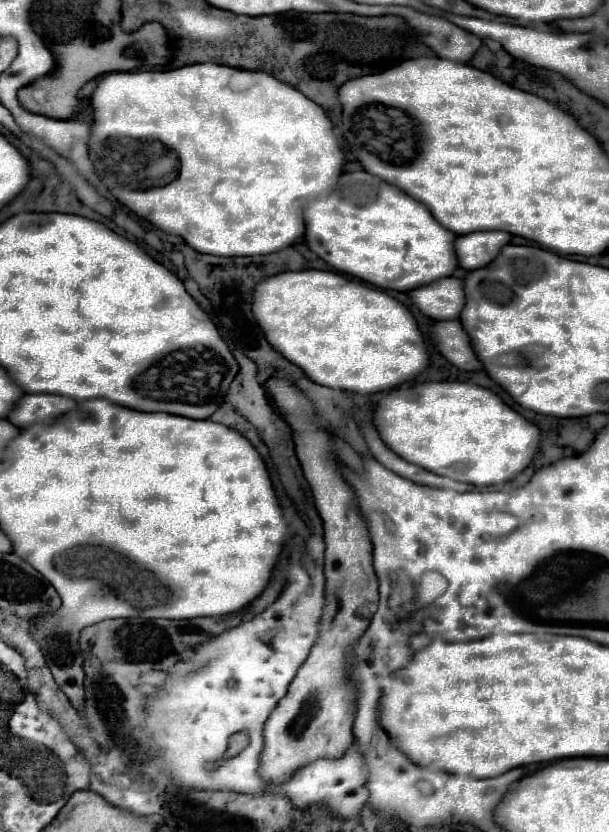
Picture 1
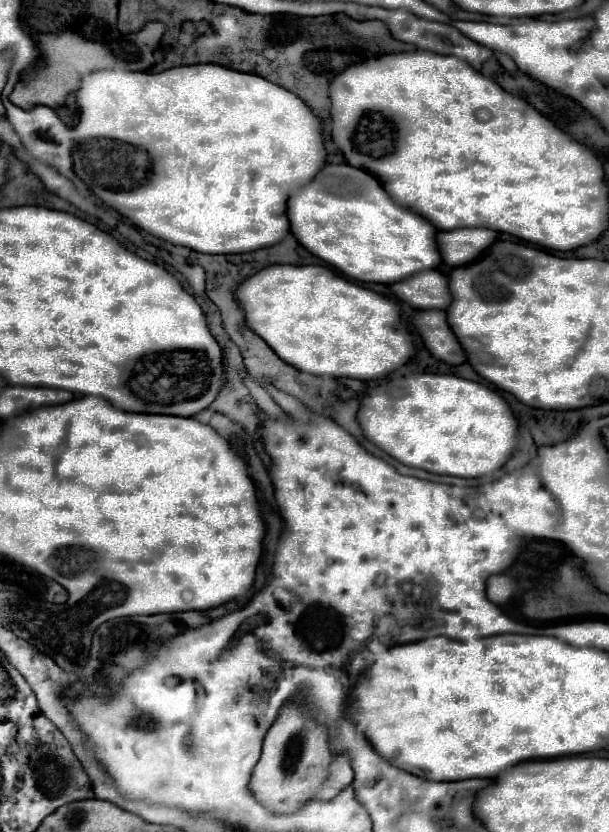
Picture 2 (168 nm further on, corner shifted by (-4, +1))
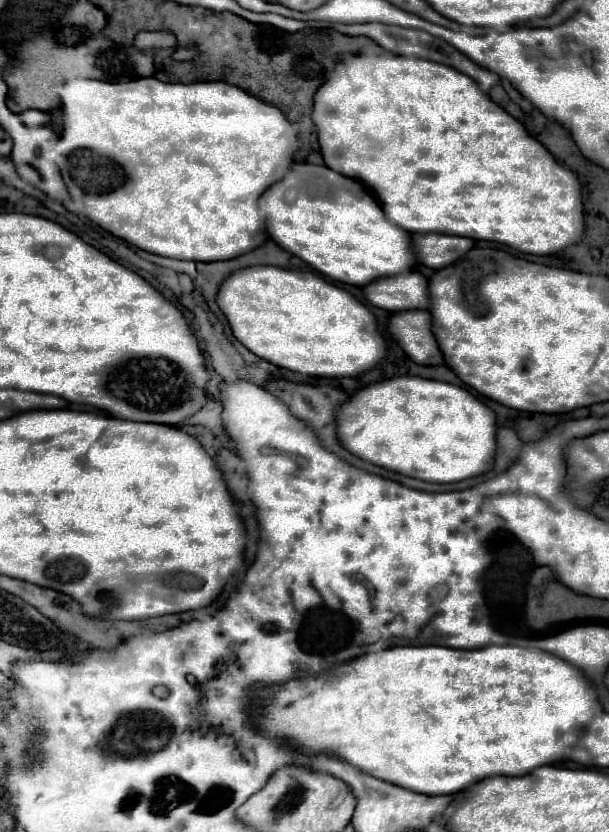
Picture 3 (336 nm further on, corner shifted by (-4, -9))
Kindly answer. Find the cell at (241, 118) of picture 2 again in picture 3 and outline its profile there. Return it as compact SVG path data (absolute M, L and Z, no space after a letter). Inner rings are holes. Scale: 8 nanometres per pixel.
M142 77L124 83L108 83L96 79L72 79L60 87L62 101L62 135L58 143L58 167L62 179L68 187L68 193L74 205L98 227L104 231L124 239L126 243L144 249L148 253L156 253L172 259L188 259L188 261L224 261L234 259L252 251L256 245L264 241L264 223L258 211L258 195L286 175L292 163L292 153L296 145L296 127L272 105L252 97L250 93L228 85L224 81L200 81L200 83L164 83L156 77Z

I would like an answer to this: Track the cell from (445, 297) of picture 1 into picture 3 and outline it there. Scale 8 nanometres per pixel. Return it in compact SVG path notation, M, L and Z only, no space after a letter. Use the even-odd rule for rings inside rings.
M418 271L376 279L362 287L364 297L386 311L428 309L428 279Z

